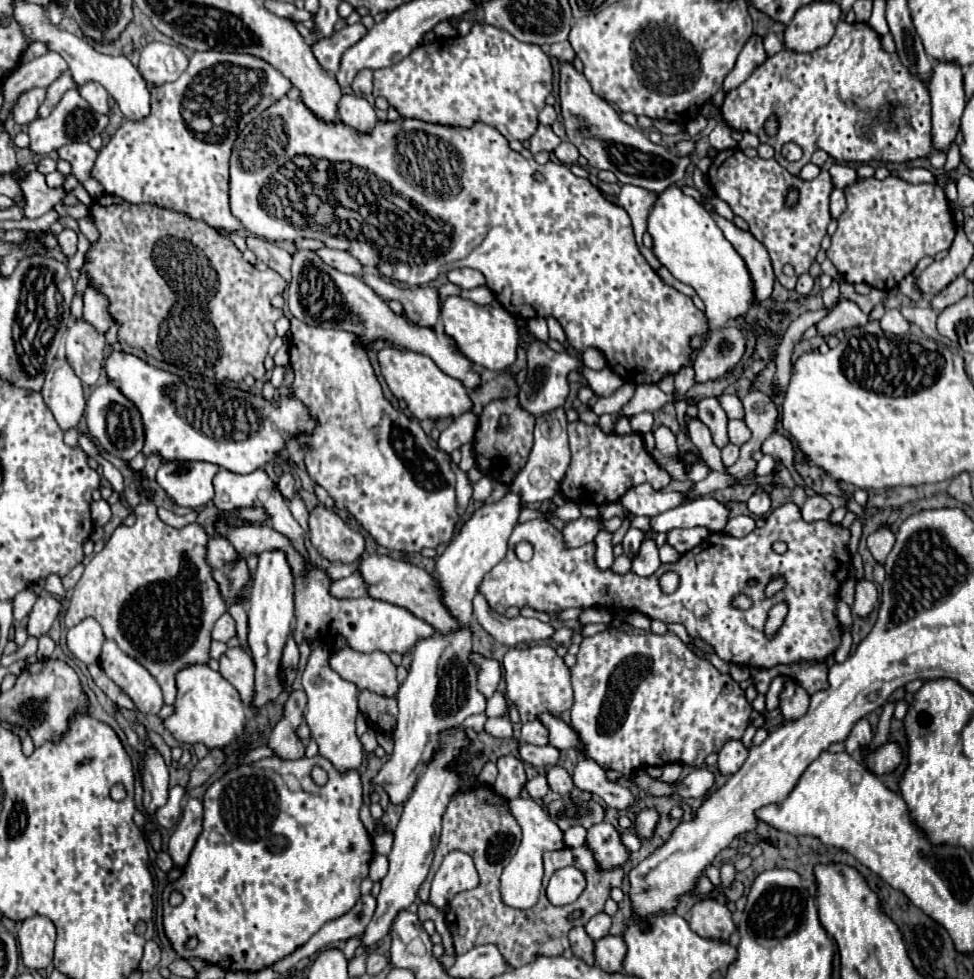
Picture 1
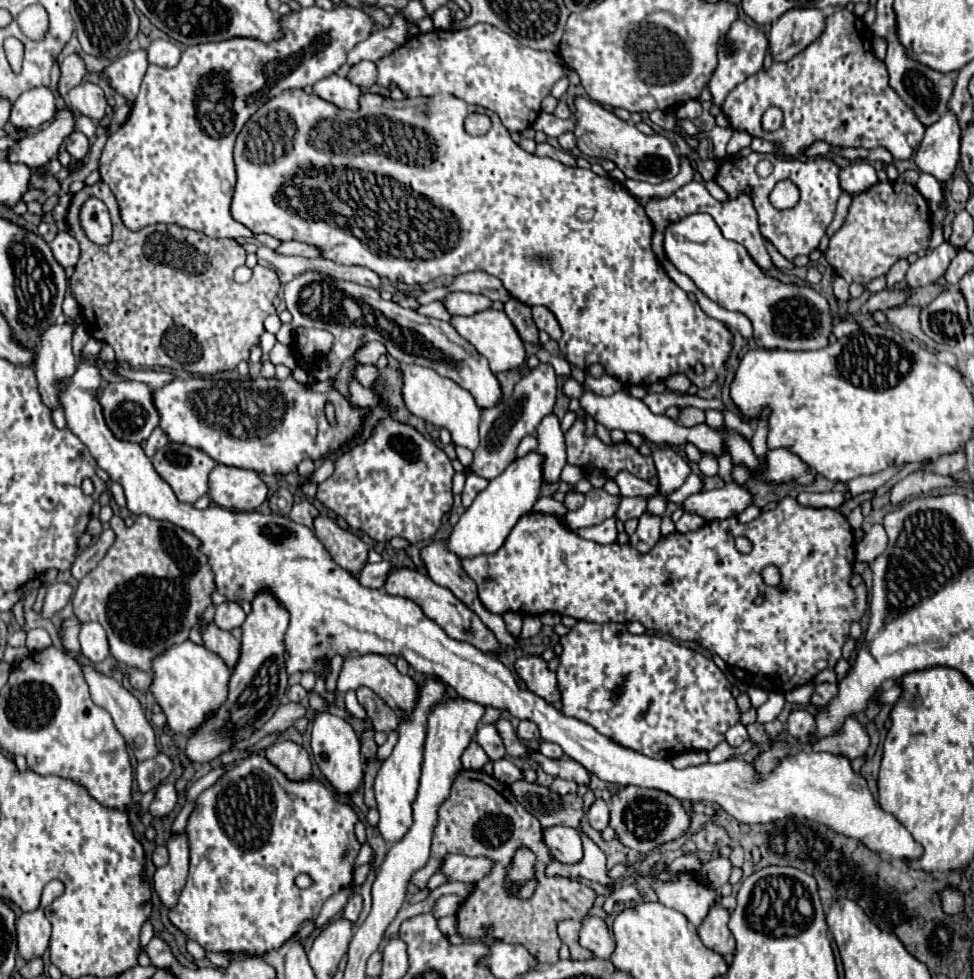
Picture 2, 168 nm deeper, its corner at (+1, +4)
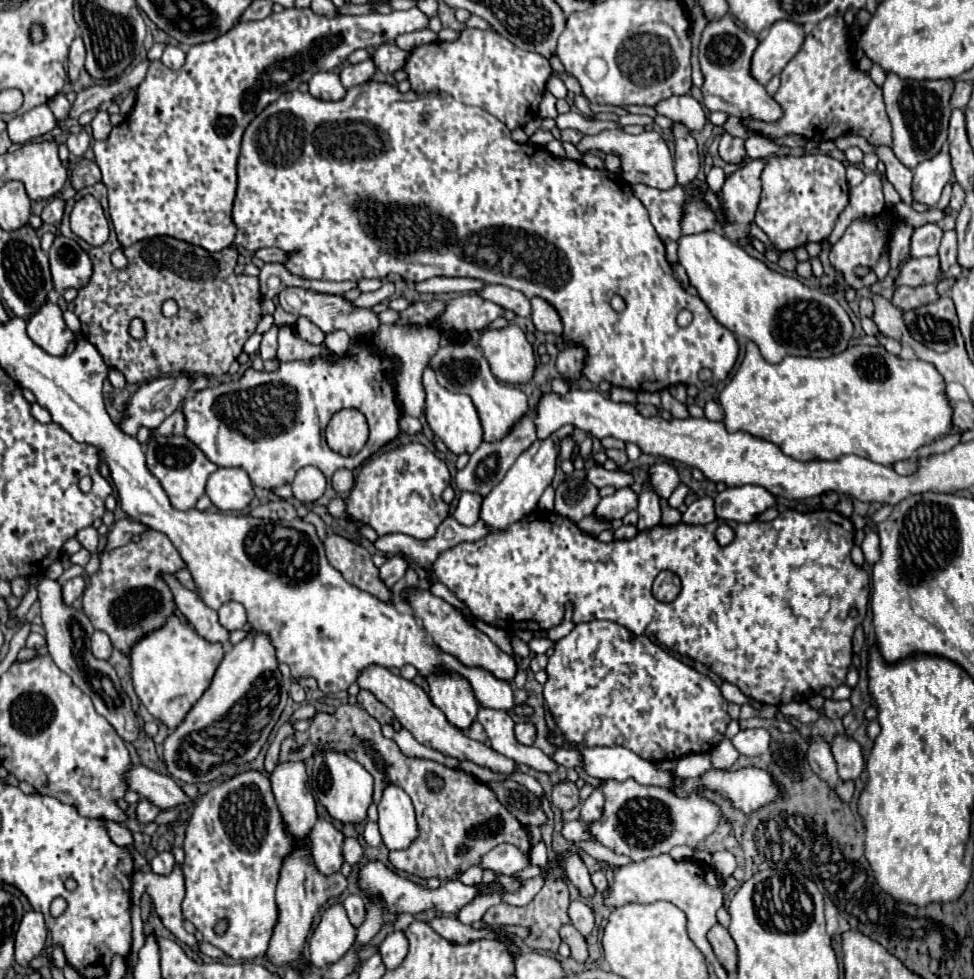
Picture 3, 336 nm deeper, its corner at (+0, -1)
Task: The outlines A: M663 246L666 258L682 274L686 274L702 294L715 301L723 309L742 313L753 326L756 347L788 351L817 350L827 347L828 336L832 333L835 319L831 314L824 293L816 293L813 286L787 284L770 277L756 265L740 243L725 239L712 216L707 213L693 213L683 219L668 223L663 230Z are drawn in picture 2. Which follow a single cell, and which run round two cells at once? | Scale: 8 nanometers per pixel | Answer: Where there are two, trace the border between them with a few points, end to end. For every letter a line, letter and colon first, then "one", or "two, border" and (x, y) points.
A: one

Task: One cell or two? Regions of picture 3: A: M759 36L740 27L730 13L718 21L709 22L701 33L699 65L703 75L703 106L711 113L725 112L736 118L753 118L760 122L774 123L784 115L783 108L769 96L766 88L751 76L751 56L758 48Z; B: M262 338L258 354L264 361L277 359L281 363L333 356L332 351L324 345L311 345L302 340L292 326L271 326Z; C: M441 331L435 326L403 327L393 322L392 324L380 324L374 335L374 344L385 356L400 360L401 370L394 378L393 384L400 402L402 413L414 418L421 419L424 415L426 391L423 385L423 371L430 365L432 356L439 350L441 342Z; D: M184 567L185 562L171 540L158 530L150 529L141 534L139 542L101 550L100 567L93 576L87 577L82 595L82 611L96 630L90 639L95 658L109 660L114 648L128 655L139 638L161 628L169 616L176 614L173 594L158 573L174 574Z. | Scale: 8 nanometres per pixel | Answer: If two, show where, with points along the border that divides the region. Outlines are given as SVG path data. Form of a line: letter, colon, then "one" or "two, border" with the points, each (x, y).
A: one
B: two, border (278, 327), (277, 343), (276, 358)
C: one
D: two, border (96, 630), (102, 631), (114, 647)

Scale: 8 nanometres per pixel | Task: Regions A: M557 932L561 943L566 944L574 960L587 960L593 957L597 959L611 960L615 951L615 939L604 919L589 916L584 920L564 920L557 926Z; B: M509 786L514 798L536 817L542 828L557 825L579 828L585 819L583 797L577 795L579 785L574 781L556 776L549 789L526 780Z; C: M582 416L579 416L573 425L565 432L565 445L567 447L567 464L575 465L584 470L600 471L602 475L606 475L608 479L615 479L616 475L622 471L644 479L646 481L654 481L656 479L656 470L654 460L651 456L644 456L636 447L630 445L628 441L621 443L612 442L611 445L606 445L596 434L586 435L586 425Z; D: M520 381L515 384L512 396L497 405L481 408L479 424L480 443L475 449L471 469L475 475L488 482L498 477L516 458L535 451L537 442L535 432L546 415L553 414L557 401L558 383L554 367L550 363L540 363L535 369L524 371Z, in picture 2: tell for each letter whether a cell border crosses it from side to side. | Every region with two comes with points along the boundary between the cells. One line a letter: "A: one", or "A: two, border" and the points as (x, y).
A: two, border (581, 920), (578, 941), (594, 956)
B: two, border (549, 789), (561, 795), (570, 792), (575, 793)
C: one
D: two, border (534, 436), (527, 434), (519, 441), (514, 451), (517, 457)

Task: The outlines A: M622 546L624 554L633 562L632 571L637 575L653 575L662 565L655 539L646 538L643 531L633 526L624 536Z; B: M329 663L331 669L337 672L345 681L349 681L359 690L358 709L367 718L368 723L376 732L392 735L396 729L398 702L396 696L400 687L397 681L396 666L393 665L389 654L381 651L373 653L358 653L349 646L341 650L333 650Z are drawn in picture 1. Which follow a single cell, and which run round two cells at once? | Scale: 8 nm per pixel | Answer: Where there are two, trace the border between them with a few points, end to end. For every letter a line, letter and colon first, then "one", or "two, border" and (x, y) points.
A: two, border (646, 538), (639, 544), (632, 560)
B: two, border (359, 691), (368, 689), (383, 696), (395, 698)

